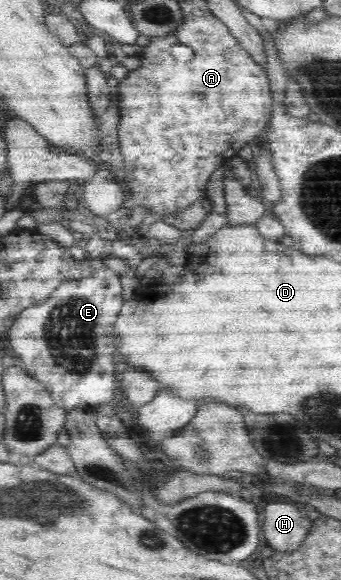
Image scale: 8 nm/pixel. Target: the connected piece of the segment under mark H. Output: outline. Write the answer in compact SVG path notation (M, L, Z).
M268 501L262 529L272 549L296 549L310 531L312 521L292 501Z

